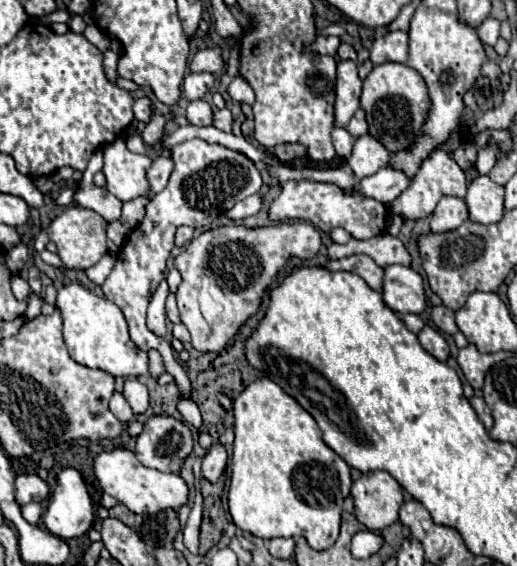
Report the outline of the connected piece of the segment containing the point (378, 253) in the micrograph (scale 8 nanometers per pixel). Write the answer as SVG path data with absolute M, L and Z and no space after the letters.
M380 234L380 236L368 238L368 240L350 238L346 244L332 242L328 246L328 258L330 260L340 260L340 258L354 256L354 254L366 254L382 268L392 266L392 264L410 266L410 262L412 262L404 244L396 236L390 236L390 234Z

